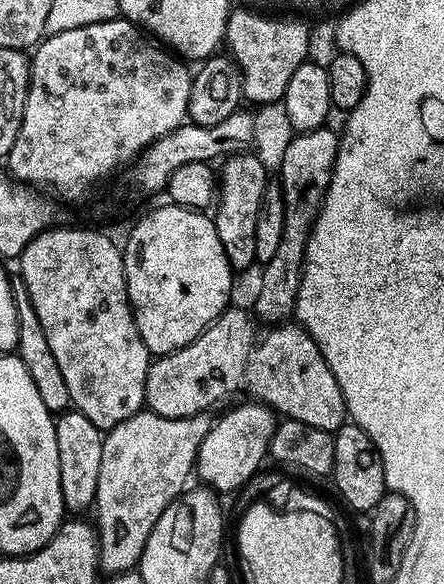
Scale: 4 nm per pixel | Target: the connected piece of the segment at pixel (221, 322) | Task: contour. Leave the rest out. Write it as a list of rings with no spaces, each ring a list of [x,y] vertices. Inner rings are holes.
[[[236,305],[230,306],[205,328],[204,333],[195,337],[195,341],[169,355],[154,358],[149,364],[145,382],[145,407],[156,415],[172,419],[191,417],[212,412],[216,403],[231,398],[236,391],[242,391],[245,394],[242,396],[264,403],[266,407],[273,408],[278,416],[330,433],[341,428],[347,421],[343,393],[327,361],[323,361],[323,353],[319,353],[319,345],[315,345],[304,327],[293,321],[282,322],[282,327],[274,331],[257,331],[258,320],[248,310],[245,311],[240,311]]]

